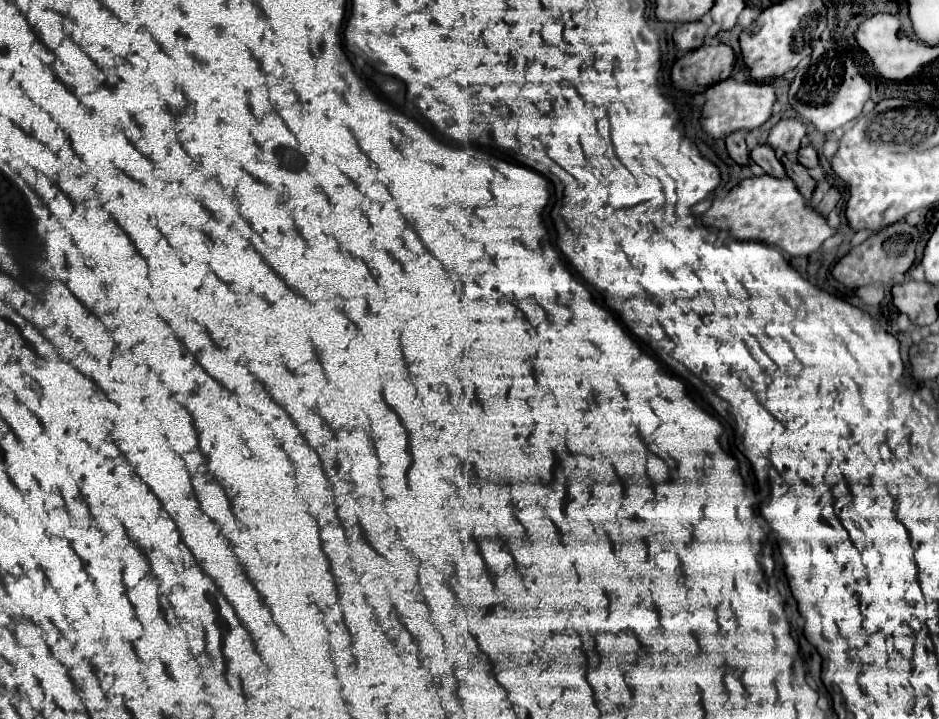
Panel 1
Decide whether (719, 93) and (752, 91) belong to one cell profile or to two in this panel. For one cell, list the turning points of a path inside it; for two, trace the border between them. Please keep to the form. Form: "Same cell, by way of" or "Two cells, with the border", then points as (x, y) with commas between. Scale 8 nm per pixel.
Same cell, by way of (735, 88)

